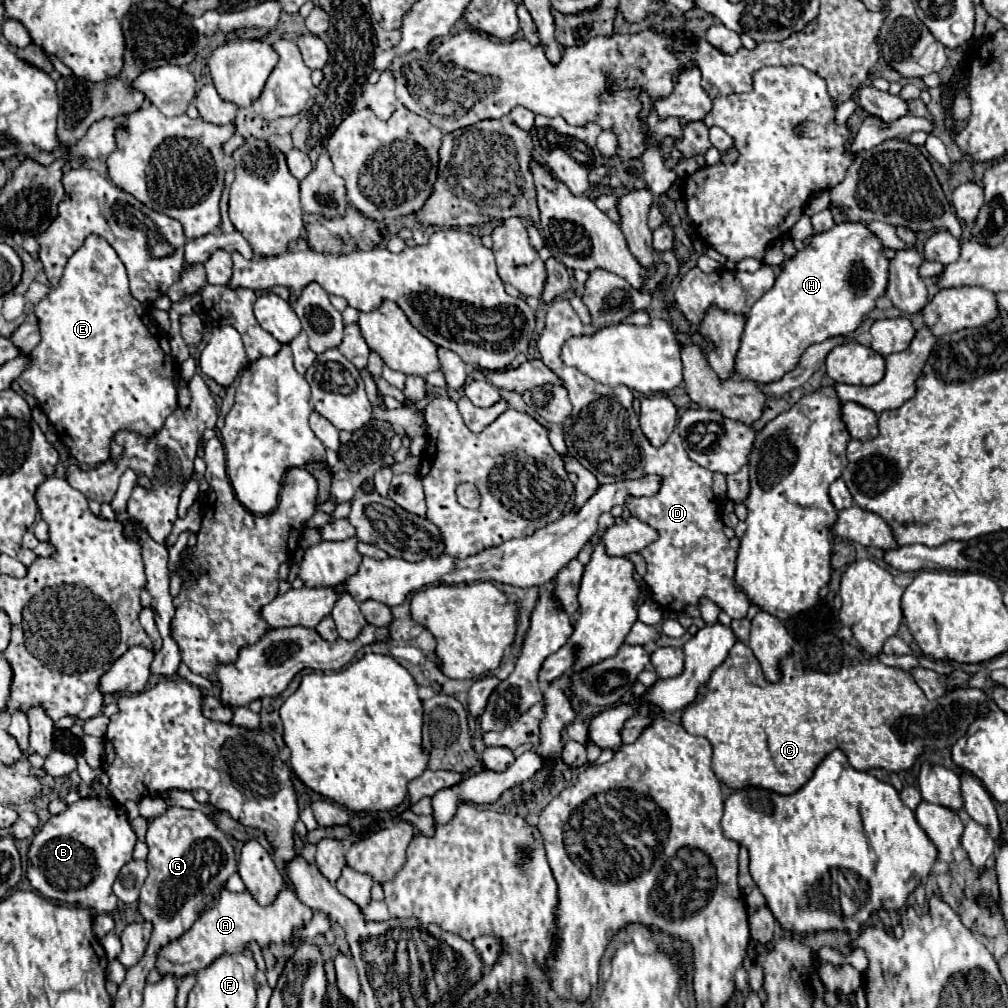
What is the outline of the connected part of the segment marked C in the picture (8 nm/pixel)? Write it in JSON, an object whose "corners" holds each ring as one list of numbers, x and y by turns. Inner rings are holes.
{"corners":[[830,633,804,641,802,645,796,643,792,653,780,663,782,679,778,683,764,681,764,675,750,679,746,675,750,655,752,651,738,643,726,661,712,673,706,685,706,697,688,705,682,715,682,725,688,733,708,733,706,737,714,749,714,773,732,789,754,785,782,795,796,793,812,777,816,765,838,747,848,755,852,767,858,771,870,771,874,767,906,771,912,769,916,757,926,749,952,747,960,737,964,737,974,719,990,713,988,695,982,689,956,687,944,697,928,701,910,673,900,667,888,667,874,657,866,657,860,647],[734,657,746,657,746,665,738,669]]}

